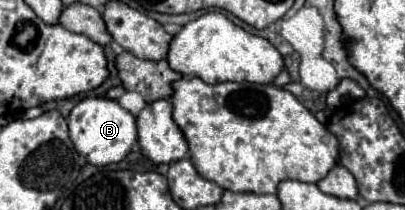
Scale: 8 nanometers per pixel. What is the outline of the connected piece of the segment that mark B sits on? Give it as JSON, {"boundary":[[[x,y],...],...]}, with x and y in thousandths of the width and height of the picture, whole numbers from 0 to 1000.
{"boundary":[[[217,457],[198,476],[168,543],[168,610],[173,610],[173,667],[188,724],[202,733],[232,790],[262,790],[262,781],[306,762],[341,657],[336,562],[316,524],[306,524],[291,486],[267,467]]]}

